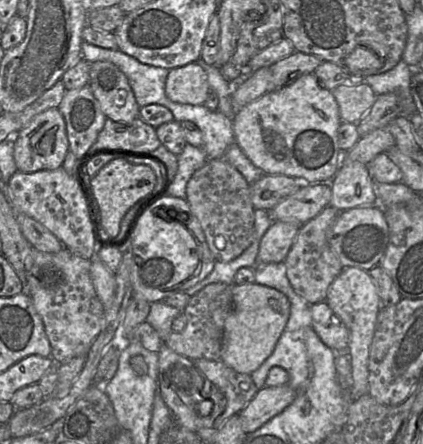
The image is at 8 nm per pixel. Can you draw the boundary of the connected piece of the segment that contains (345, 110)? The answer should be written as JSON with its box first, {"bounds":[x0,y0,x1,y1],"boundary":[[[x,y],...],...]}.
{"bounds":[332,83,377,124],"boundary":[[[366,83],[343,84],[332,90],[342,122],[357,124],[374,104],[377,95]]]}

